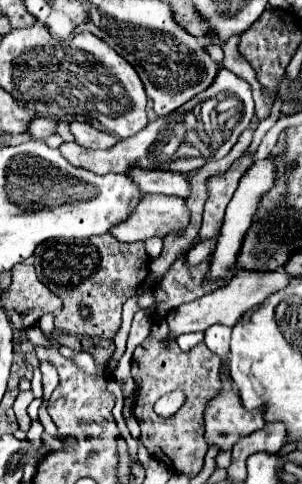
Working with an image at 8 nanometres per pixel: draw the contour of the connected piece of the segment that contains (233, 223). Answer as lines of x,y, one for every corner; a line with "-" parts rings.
262,159
256,161
242,177
232,201
228,203
226,215
224,215
224,225
222,225
222,233
216,245
216,251
212,253
212,267
210,267
210,279
220,279
224,277
236,263
236,255
240,251
240,241
244,239
244,233
248,231
248,227
252,225
252,215
256,213
256,203
260,201
260,197
274,185
276,179
276,169
274,169
274,161
272,159

